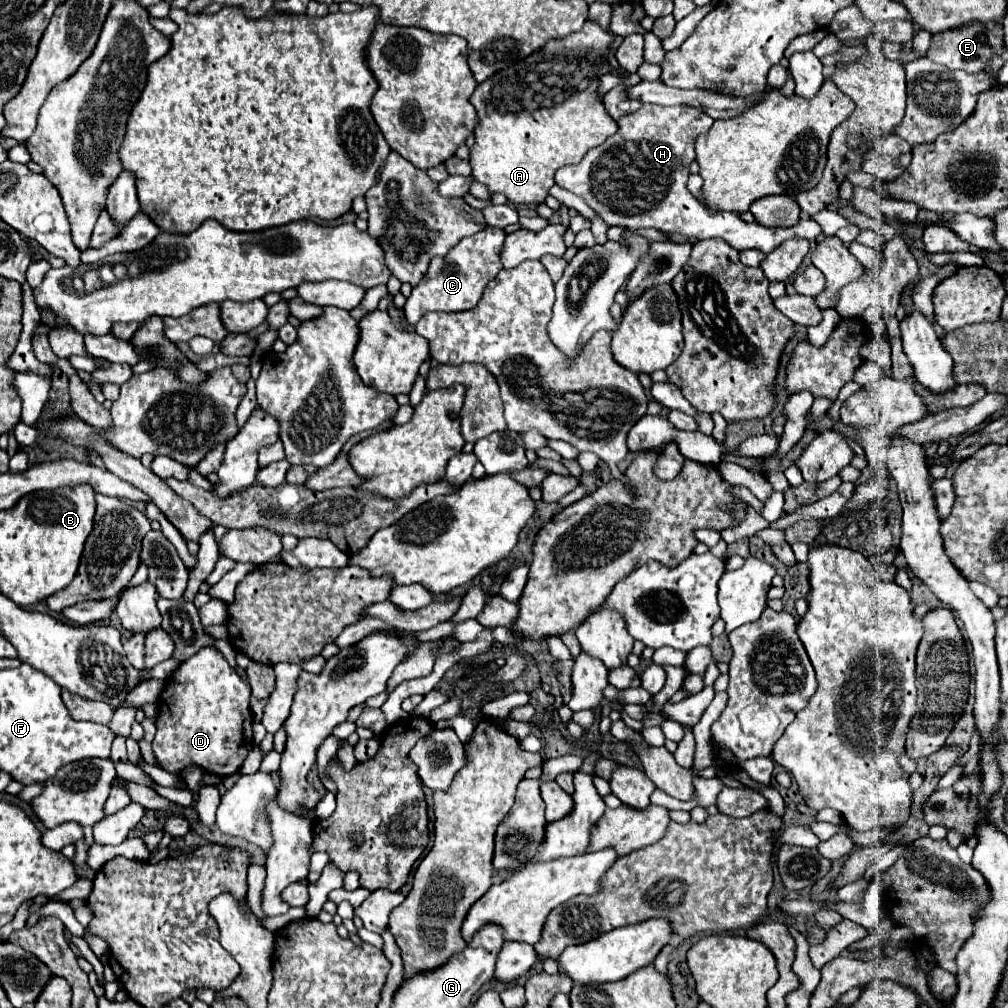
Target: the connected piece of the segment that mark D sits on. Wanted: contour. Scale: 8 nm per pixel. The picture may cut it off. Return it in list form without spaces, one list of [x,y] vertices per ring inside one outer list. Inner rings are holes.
[[[204,647],[188,661],[180,663],[180,667],[166,679],[164,689],[158,697],[158,719],[156,719],[156,737],[152,741],[152,751],[160,769],[176,775],[182,779],[180,787],[184,789],[182,771],[190,765],[202,767],[206,773],[228,777],[236,773],[250,749],[254,747],[252,741],[252,711],[250,711],[250,689],[242,681],[242,677],[228,665],[220,651],[214,647]]]

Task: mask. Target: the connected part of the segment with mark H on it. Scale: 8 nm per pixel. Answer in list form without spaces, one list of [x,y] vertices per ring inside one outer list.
[[[642,105],[636,113],[624,115],[618,119],[618,131],[608,137],[602,145],[594,147],[586,153],[586,157],[576,165],[566,165],[556,171],[556,185],[562,189],[582,197],[602,219],[606,225],[618,225],[624,229],[640,229],[640,227],[654,227],[666,233],[678,231],[688,237],[696,239],[712,239],[720,237],[730,247],[744,251],[744,249],[760,249],[762,253],[770,253],[776,247],[782,245],[782,241],[792,237],[804,237],[804,239],[818,239],[822,235],[822,229],[812,219],[802,219],[798,225],[788,229],[770,229],[762,227],[760,223],[746,223],[734,213],[716,213],[714,217],[704,209],[704,205],[688,191],[688,163],[694,161],[694,141],[700,133],[708,131],[712,127],[712,119],[704,117],[698,109],[688,109],[686,105],[678,107],[662,107],[662,105]]]

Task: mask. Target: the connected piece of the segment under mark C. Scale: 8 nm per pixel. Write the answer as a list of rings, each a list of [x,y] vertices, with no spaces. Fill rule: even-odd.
[[[486,227],[480,233],[462,239],[456,247],[450,249],[444,257],[434,257],[430,261],[430,267],[422,281],[412,289],[412,295],[408,297],[404,305],[404,313],[408,317],[410,325],[416,325],[420,317],[428,311],[468,311],[472,309],[490,279],[496,277],[496,273],[502,269],[500,263],[500,251],[504,245],[506,233],[496,227]]]

